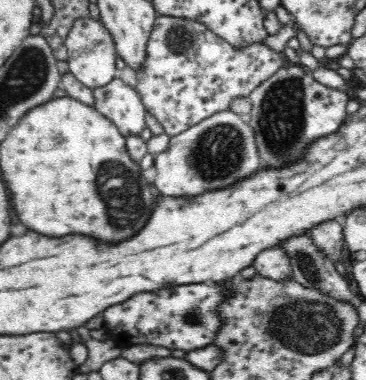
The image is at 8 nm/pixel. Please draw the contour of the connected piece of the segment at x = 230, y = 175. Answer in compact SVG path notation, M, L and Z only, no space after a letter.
M228 109L172 136L168 148L155 154L153 165L156 167L156 186L164 196L196 196L204 190L224 188L254 174L260 168L260 160L252 127Z

